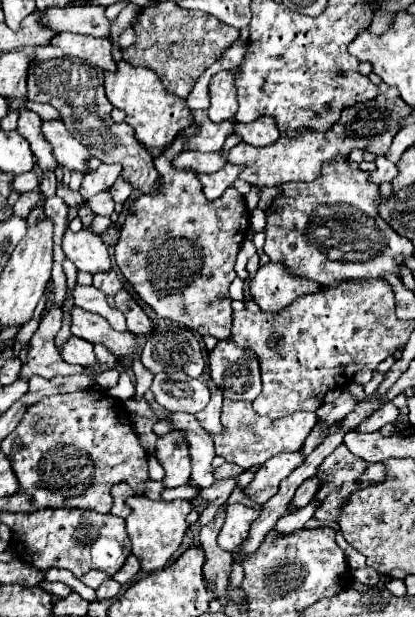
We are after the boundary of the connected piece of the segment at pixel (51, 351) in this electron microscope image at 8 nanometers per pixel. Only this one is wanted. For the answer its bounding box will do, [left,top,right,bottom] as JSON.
[20,307,84,381]

